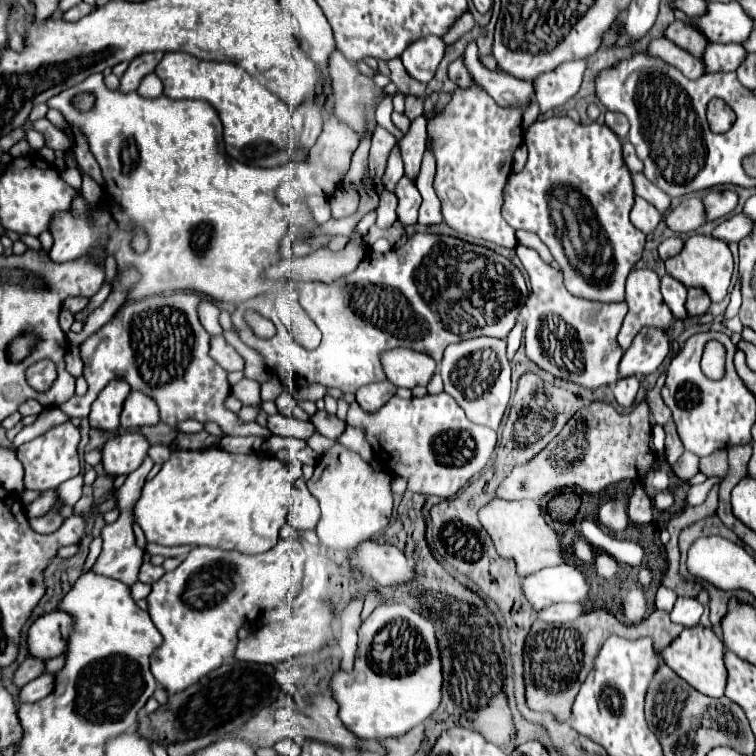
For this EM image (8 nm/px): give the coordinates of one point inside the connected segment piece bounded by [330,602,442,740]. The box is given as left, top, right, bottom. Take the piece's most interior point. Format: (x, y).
(374, 706)

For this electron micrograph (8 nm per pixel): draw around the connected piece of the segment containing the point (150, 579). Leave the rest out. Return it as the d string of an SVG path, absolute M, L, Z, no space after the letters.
M144 562L142 568L140 568L140 582L154 584L154 582L158 582L164 576L164 572L166 570L162 566L152 566L150 562Z

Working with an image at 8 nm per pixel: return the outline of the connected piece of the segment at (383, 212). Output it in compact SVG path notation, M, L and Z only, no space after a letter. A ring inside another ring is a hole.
M384 190L380 194L380 204L376 208L376 214L378 214L376 226L382 230L390 228L396 222L396 196L394 196L394 192Z

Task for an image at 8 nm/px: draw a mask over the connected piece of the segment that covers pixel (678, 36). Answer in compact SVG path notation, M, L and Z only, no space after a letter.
M676 20L666 28L664 34L668 40L674 40L674 44L680 44L688 52L694 52L694 56L702 56L702 52L708 46L708 38L694 28L694 24L688 24L684 20Z

